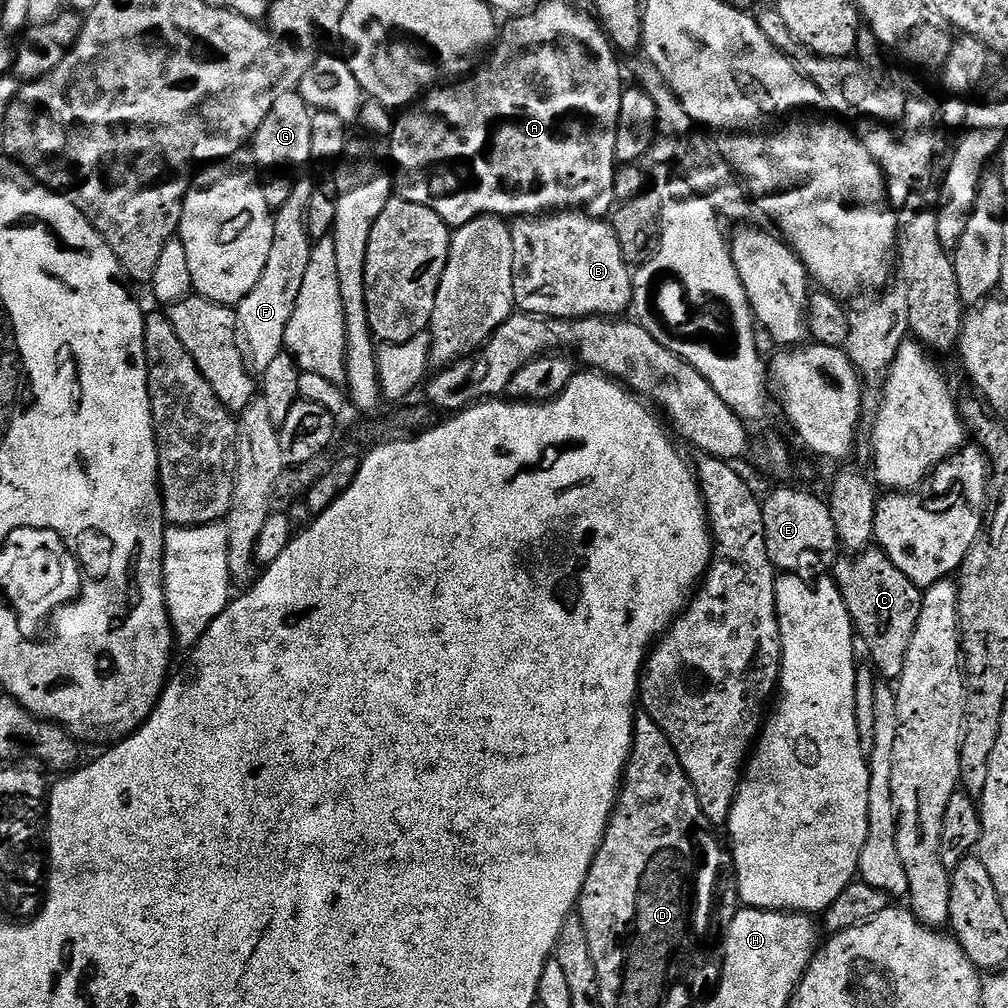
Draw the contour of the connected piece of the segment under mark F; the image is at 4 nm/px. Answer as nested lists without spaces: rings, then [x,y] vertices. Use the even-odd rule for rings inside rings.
[[[296,180],[286,206],[277,209],[272,225],[274,242],[270,246],[270,258],[266,258],[266,270],[258,278],[258,286],[246,294],[235,305],[238,339],[244,354],[244,362],[249,372],[259,374],[274,362],[284,351],[286,325],[290,323],[290,314],[298,302],[298,293],[302,291],[302,282],[306,278],[306,266],[310,266],[312,253],[308,235],[308,207],[314,191],[314,185],[308,180]]]

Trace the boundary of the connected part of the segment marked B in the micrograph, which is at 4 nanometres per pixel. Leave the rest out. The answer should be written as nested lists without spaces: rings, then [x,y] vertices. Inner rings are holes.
[[[548,214],[543,218],[520,218],[511,225],[514,242],[515,307],[521,313],[541,318],[583,318],[603,316],[620,318],[632,306],[633,269],[622,254],[622,248],[611,223],[586,214]]]

